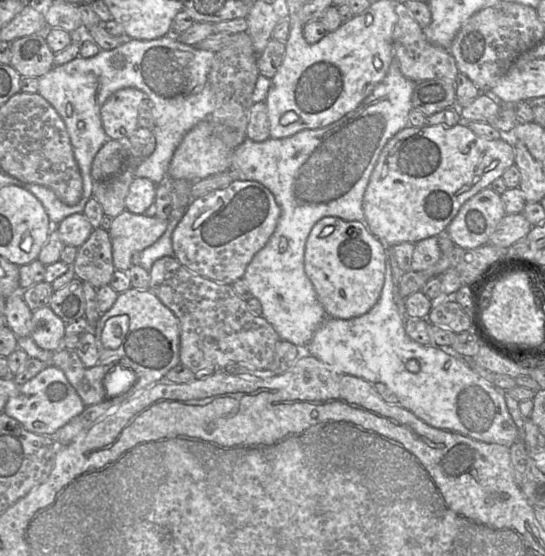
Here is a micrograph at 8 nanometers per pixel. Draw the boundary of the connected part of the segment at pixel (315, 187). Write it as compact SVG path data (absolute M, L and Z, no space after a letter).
M394 59L389 66L384 79L374 88L372 93L352 112L348 113L341 119L337 120L319 129L307 129L296 133L293 136L287 138L268 138L263 142L255 142L250 139L245 139L244 142L239 145L232 153L231 167L228 171L231 171L233 179L236 180L248 180L256 181L268 188L273 194L276 203L280 207L280 217L274 233L267 242L267 244L253 257L249 265L247 266L244 276L242 277L247 286L249 287L253 297L257 298L262 305L262 317L268 321L275 329L281 340L289 341L300 348L305 348L312 339L315 331L324 323L327 319L326 312L318 300L316 291L313 284L305 273L304 269L304 256L305 245L307 238L313 226L322 218L334 217L340 218L344 221L364 221L364 209L363 198L365 190L368 186L370 176L373 169L379 159L379 156L388 143L388 141L394 137L399 131L408 126L409 113L413 109L412 107L412 93L415 87L415 82L406 78L400 70L398 62Z

